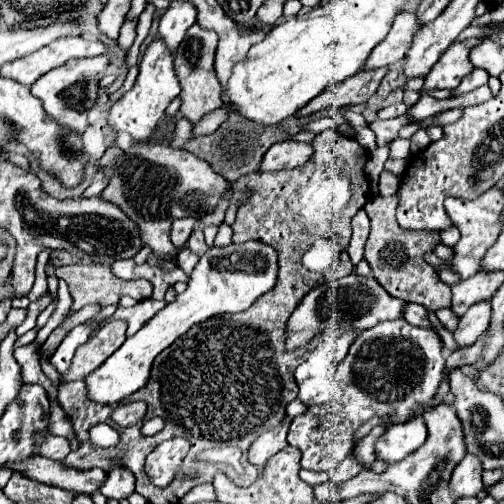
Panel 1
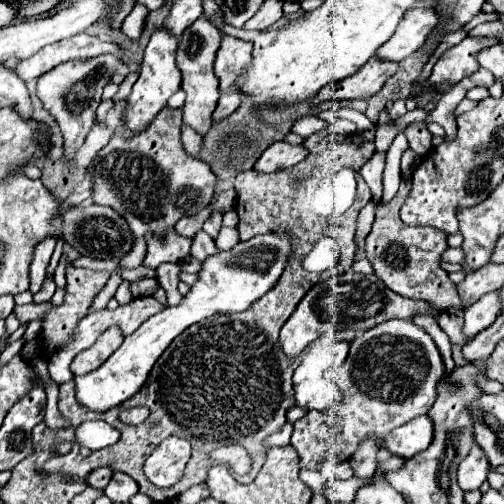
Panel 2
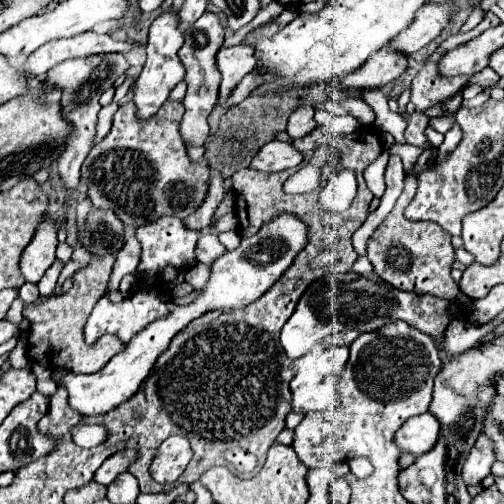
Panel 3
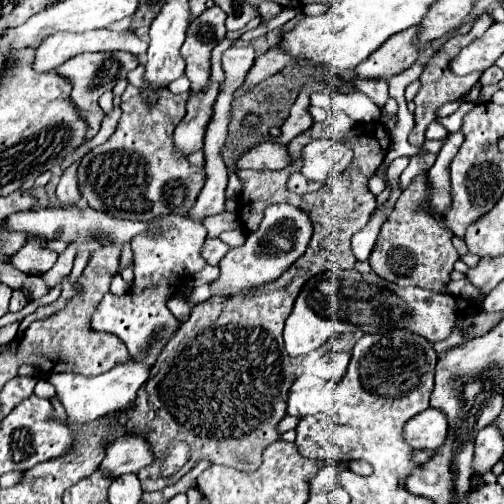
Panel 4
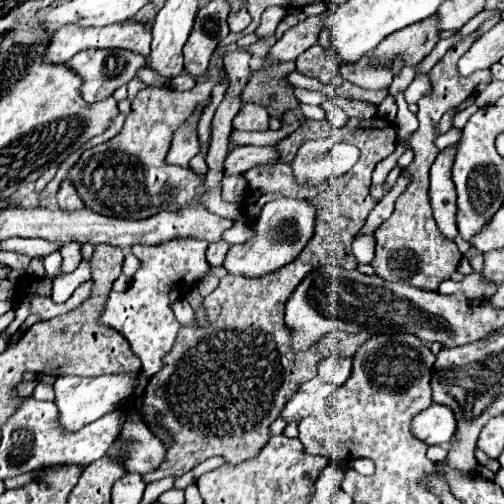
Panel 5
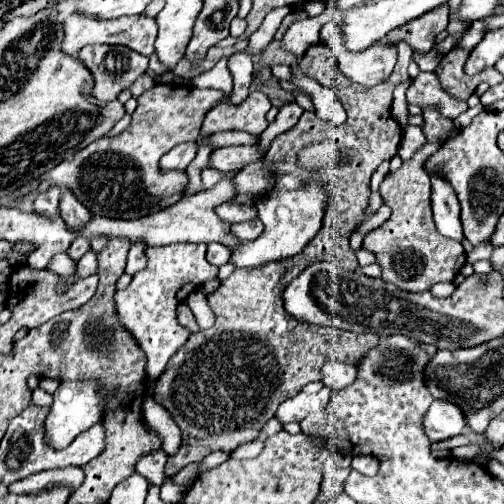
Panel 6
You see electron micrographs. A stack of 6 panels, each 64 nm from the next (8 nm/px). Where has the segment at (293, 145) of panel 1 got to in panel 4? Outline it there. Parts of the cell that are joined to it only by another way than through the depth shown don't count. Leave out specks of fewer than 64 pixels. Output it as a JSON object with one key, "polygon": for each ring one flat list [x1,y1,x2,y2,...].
{"polygon":[[262,142,250,150,246,150,234,166,234,172,254,168,254,170,280,170,288,166,292,160,288,156,286,146,274,142]]}

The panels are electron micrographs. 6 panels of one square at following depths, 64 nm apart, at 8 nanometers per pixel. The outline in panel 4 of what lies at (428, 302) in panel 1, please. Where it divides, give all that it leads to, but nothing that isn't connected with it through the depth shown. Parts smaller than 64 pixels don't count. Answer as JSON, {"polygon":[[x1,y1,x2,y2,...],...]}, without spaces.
{"polygon":[[424,170,400,194,392,214,382,224,382,230,368,262,372,270,388,282,400,286,420,286,432,292,444,292,444,286,450,282,454,262,460,256,452,246,452,232,444,230,426,210,426,180,428,172]]}

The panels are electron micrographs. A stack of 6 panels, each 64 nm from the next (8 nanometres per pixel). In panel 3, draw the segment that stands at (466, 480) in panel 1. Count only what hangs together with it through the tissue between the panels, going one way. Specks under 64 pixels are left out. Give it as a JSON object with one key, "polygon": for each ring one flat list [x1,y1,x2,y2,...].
{"polygon":[[480,434,464,464,464,480,468,484,482,482,490,474,490,468,494,462,496,462,494,442,486,434]]}

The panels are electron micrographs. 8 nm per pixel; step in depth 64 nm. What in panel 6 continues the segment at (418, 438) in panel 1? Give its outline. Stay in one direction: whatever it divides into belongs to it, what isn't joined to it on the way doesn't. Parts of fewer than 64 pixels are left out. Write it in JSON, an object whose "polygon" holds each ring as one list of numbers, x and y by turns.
{"polygon":[[434,400,424,416,424,428,430,442,446,440,456,434,472,434,464,412,450,400]]}

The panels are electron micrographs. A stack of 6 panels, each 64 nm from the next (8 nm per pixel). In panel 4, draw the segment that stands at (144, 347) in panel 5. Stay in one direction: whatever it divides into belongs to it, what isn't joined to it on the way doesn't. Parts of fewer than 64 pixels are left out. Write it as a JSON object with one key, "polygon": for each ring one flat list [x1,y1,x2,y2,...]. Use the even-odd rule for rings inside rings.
{"polygon":[[164,216,160,218,160,224,164,224,164,232,160,232,160,236,136,236,132,240,134,252,132,288,122,296,106,294,92,318,94,330,116,334,128,346,130,354,136,360,144,362,148,368,154,368,158,354,168,344,172,334,180,328,180,322,168,310,166,302,186,286,186,278,192,270,202,270,206,266,202,258,202,246,206,236,198,224,180,220,178,216],[168,220,172,220,174,224,172,230,168,230],[158,328,162,328,164,336,154,340,152,334]]}

